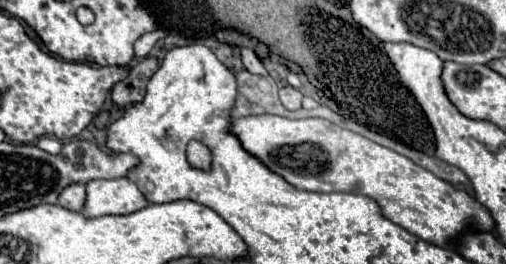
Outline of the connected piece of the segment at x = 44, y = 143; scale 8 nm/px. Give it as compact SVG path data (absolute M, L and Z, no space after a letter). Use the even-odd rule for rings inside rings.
M47 136L39 138L39 140L37 140L37 146L39 146L41 150L45 150L47 154L59 154L59 150L61 150L61 142L59 142L57 138L47 138Z

